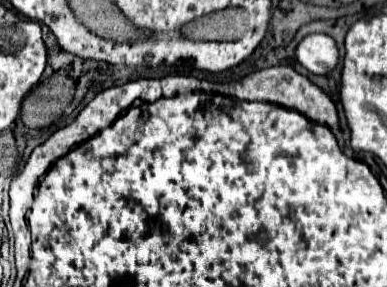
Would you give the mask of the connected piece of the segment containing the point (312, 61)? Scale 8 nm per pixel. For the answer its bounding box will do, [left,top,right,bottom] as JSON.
[296,33,338,75]

